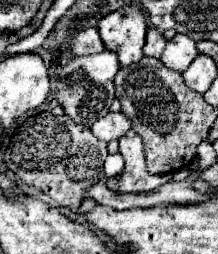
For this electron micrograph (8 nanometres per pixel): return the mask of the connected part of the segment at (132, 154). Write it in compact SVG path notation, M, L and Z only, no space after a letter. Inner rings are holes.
M129 130L119 139L120 154L125 160L125 167L120 179L109 178L109 188L114 192L145 192L162 186L171 180L172 174L150 174L144 164L144 146L142 138Z

